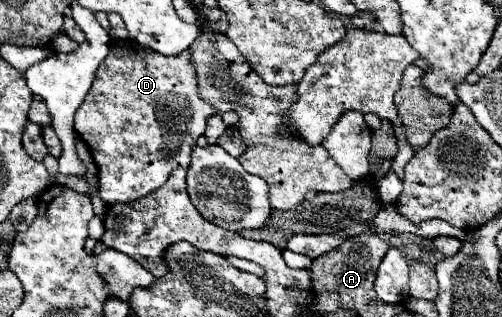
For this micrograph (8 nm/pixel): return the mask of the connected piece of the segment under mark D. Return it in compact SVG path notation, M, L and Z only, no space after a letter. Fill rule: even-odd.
M132 39L112 41L92 89L74 115L74 128L98 167L98 193L104 203L136 201L162 187L174 169L186 169L190 165L190 153L206 129L208 117L216 113L218 109L198 95L190 49L166 57L136 45ZM92 127L102 129L102 133L90 135L88 129Z

